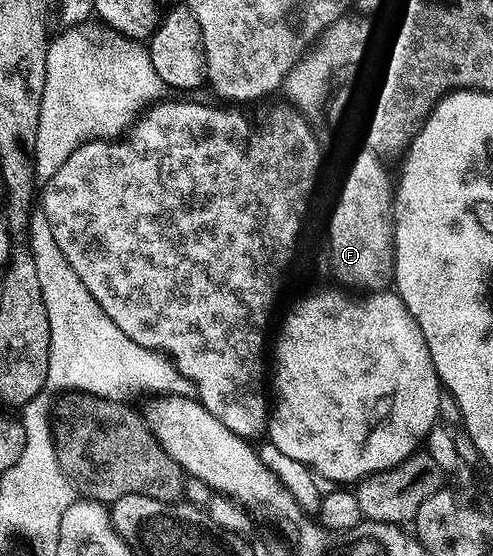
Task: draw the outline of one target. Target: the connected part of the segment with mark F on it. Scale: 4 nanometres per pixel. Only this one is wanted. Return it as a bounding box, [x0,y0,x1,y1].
[39,100,395,440]

